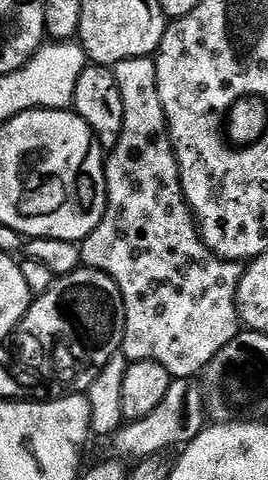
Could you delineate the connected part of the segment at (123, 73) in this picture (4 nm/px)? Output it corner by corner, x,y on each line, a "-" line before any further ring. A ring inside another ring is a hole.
135,57
112,68
115,81
119,85
119,93
123,96
123,133
119,133
119,141
108,152
105,161
105,212
99,225
80,244
80,262
95,271
109,275
115,281
119,293
123,297
125,306
125,332
121,342
121,351
126,359
138,363
139,361
155,361
167,369
167,373
174,380
192,380
200,376
209,362
216,357
221,349
227,345
239,332
237,317
237,283
241,280
242,264
237,261
218,259
206,249
200,233
197,231
197,221
193,218
193,210
185,204
185,194
181,188
179,165
169,140
169,127
165,124
163,101
159,101
157,88
157,64
152,58

